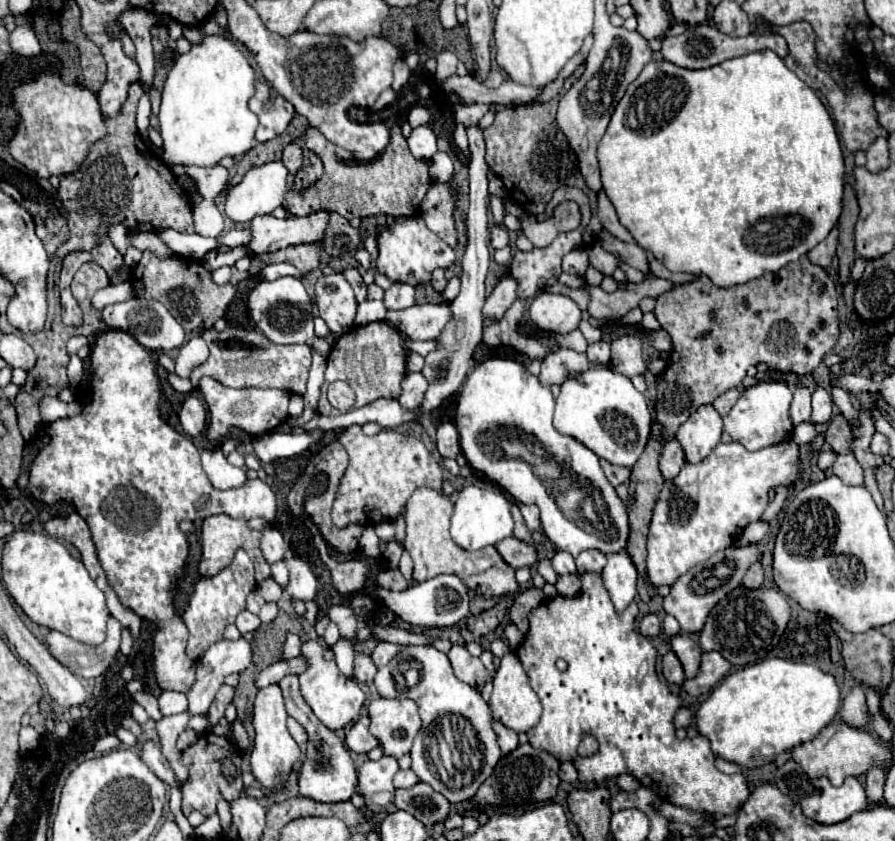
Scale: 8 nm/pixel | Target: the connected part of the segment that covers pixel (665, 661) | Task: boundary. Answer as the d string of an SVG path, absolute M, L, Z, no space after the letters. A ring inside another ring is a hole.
M668 652L664 654L662 658L662 674L668 682L672 684L682 684L686 678L684 678L684 670L682 670L682 664L678 662L676 654L674 652Z

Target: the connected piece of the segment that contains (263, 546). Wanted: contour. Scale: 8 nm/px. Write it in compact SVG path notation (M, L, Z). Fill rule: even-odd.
M266 526L262 530L262 538L260 538L260 550L262 550L262 556L266 558L268 564L274 564L278 560L284 558L284 552L286 552L288 544L284 542L282 534L272 528L272 526Z

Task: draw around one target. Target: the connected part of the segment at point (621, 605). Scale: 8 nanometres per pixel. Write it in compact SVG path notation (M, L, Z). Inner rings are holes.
M624 550L608 556L608 564L602 570L602 580L614 608L622 612L636 596L636 568Z

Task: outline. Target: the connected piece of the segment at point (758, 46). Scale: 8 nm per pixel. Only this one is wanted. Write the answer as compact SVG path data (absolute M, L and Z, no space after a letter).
M710 24L692 26L684 34L664 38L664 42L662 42L664 60L668 60L668 62L672 62L672 64L676 64L680 68L694 68L694 70L716 66L716 64L720 64L720 62L724 62L728 58L744 56L744 54L750 54L750 52L766 50L766 48L776 52L780 58L788 56L788 44L780 34L770 34L770 36L754 36L754 34L750 34L746 38L732 38L728 34L722 34L716 26L710 26Z

